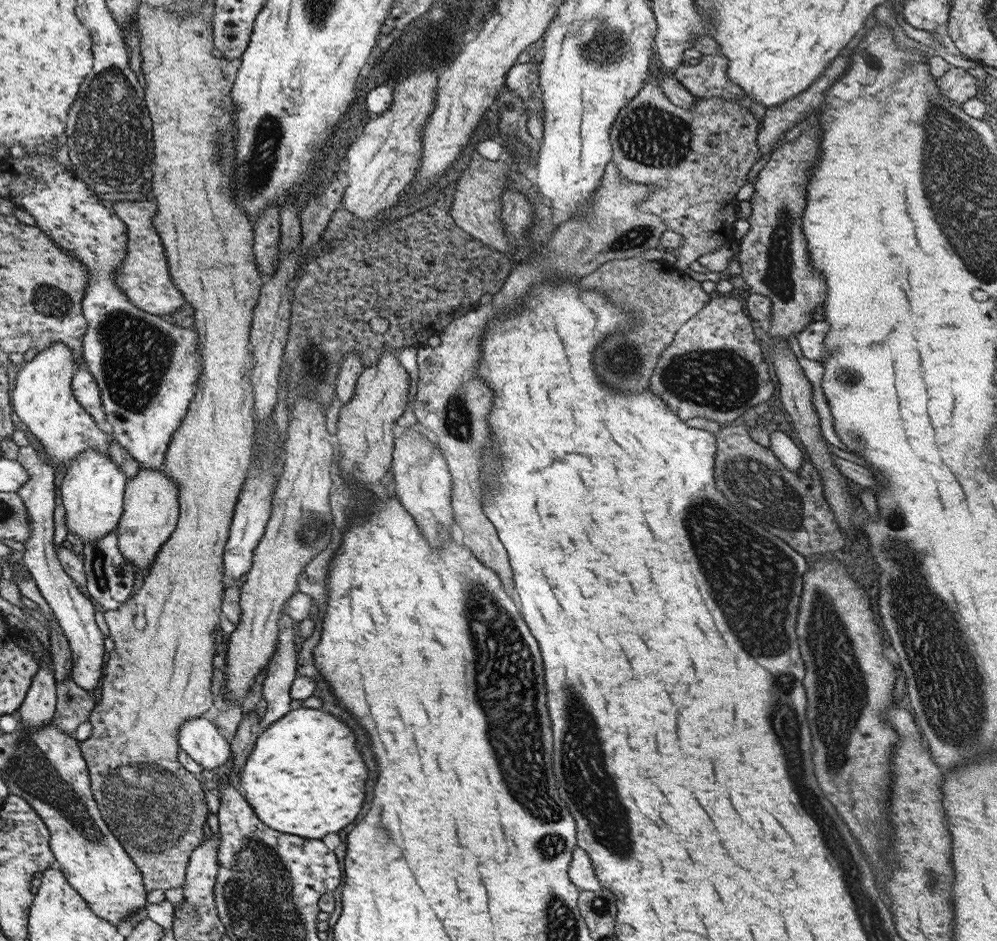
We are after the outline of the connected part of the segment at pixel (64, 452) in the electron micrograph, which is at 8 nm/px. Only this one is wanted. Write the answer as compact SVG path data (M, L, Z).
M52 342L46 350L38 352L29 362L24 362L18 370L12 406L16 416L26 424L30 434L42 444L44 454L52 465L70 465L82 450L98 450L109 454L113 435L103 433L96 421L76 400L72 392L72 377L83 366L76 364L72 350L64 342Z

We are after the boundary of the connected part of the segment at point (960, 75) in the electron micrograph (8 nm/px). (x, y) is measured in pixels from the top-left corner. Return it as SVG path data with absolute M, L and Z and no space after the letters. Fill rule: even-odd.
M951 66L950 69L936 80L940 94L946 96L956 106L974 98L978 90L976 77L967 73L964 68Z

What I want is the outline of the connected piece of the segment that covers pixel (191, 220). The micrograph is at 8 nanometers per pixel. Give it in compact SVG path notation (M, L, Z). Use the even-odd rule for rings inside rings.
M142 4L138 12L138 30L140 32L140 49L141 49L141 70L146 80L145 101L148 108L149 116L153 122L153 144L155 146L153 164L151 171L152 177L152 200L158 206L158 213L154 216L154 228L156 228L163 244L165 256L168 258L168 272L170 278L174 282L174 286L184 296L186 303L194 308L194 330L198 332L198 352L200 352L200 362L202 362L202 371L198 375L198 389L194 393L194 397L188 405L188 410L182 423L178 425L178 429L174 431L168 450L165 454L165 462L163 463L163 472L166 479L175 483L177 489L177 501L179 504L179 520L170 538L162 544L156 560L152 562L150 572L143 578L143 584L135 596L128 598L126 602L118 608L118 611L107 611L104 614L104 620L108 624L111 638L115 644L114 650L107 655L103 676L100 682L100 688L97 691L98 702L93 708L88 720L92 724L92 736L88 740L82 742L79 748L82 750L82 756L87 762L87 769L91 782L92 792L96 799L97 806L105 820L108 828L117 836L119 843L122 844L125 851L140 873L142 873L142 884L146 887L146 892L154 889L166 891L169 888L184 888L186 883L186 871L189 863L191 852L198 848L198 845L204 841L204 822L207 820L208 807L206 806L206 798L202 784L196 779L196 774L186 770L182 763L178 760L178 753L181 750L178 742L178 730L184 721L201 717L214 705L214 697L212 696L212 674L213 674L213 658L216 656L216 649L219 647L218 632L220 628L220 612L222 611L222 600L224 596L224 584L222 580L222 555L228 542L229 529L232 525L232 516L234 516L234 508L243 492L249 469L253 462L252 452L254 445L255 423L253 420L253 408L255 403L254 389L252 388L251 372L255 365L253 355L250 332L253 324L253 312L256 308L261 288L266 282L253 252L253 221L250 216L246 216L246 212L242 212L242 208L236 206L234 202L234 186L232 186L232 171L234 171L234 159L236 159L236 122L231 118L233 116L234 102L232 102L232 87L235 83L238 69L242 65L242 58L238 57L232 60L224 60L212 55L215 49L213 44L214 30L212 14L214 13L214 4L206 4L203 12L196 17L180 19L176 14L168 14L168 11L156 9L149 5Z

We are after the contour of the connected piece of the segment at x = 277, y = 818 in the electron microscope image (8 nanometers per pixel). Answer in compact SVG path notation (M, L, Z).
M304 706L292 709L260 731L240 775L239 790L244 790L243 797L266 826L310 840L322 840L328 832L342 830L360 814L364 802L364 782L368 778L366 764L356 750L356 734L348 730L344 722L320 710Z

